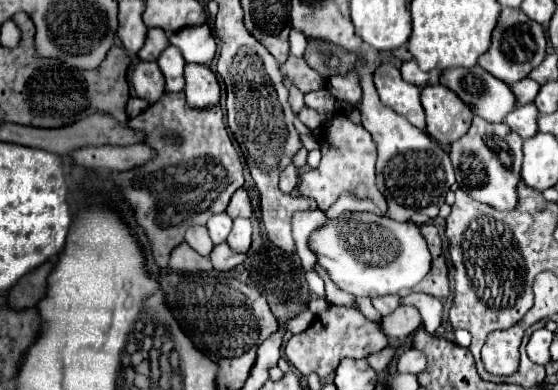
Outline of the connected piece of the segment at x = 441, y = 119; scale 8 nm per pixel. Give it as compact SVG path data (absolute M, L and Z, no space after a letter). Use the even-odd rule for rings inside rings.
M425 86L421 90L421 104L427 114L427 134L439 144L451 144L461 138L473 120L473 112L449 88Z

